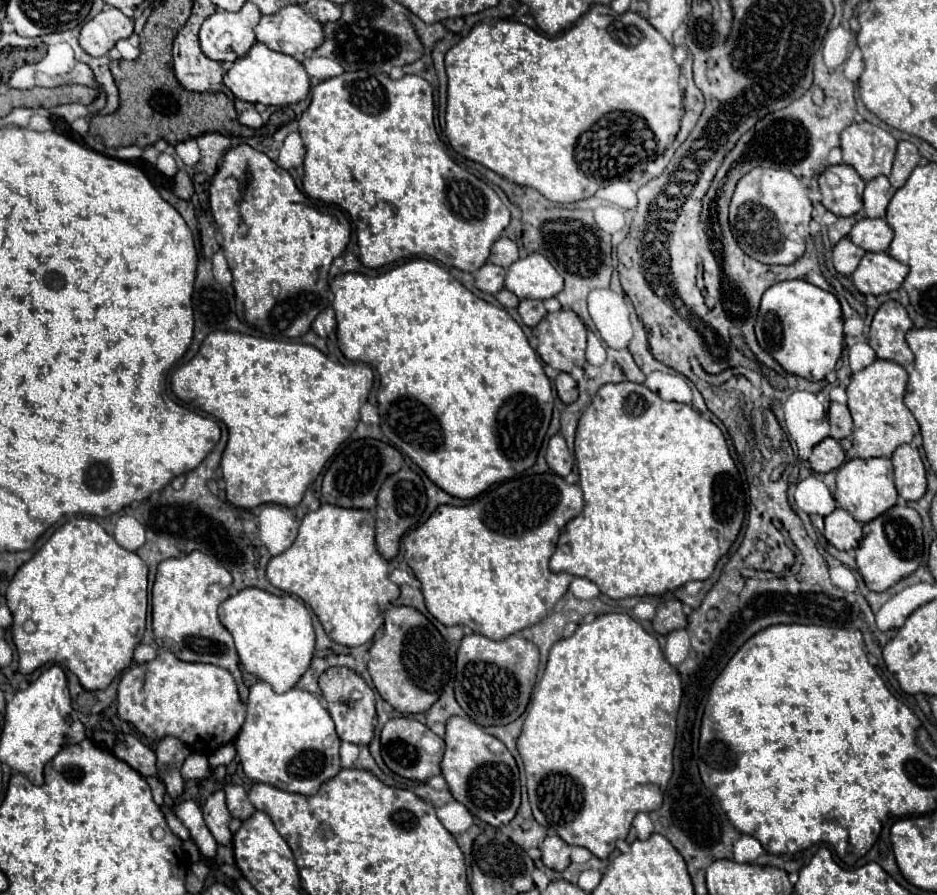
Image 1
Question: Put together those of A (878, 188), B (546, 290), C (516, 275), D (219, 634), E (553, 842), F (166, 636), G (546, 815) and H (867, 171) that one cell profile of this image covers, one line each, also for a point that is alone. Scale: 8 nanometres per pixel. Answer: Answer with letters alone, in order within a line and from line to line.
A
B C
D F
E
G
H

